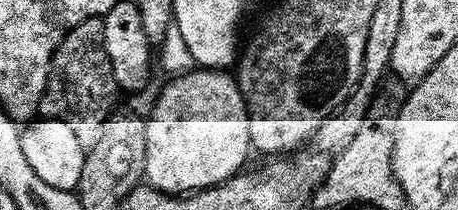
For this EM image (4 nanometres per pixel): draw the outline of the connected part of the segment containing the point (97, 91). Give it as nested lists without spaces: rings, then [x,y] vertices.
[[[91,18],[72,29],[54,51],[50,82],[38,111],[43,117],[66,122],[87,150],[100,138],[100,128],[115,111],[114,95],[119,92],[108,50],[104,50],[104,26],[101,19]]]

